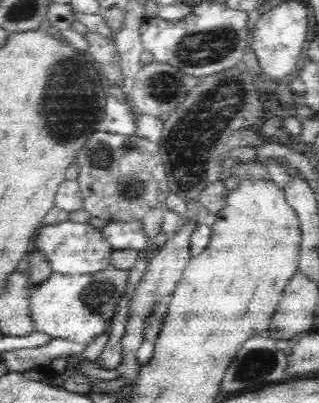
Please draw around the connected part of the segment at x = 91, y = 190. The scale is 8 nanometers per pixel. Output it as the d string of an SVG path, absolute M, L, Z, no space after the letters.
M96 130L90 135L90 138L87 138L84 146L78 151L74 164L79 166L77 181L83 199L83 208L93 218L99 218L108 223L142 221L149 209L159 203L165 205L166 196L170 192L167 183L167 172L159 153L159 145L137 134L122 136L121 134L110 134L109 131Z

